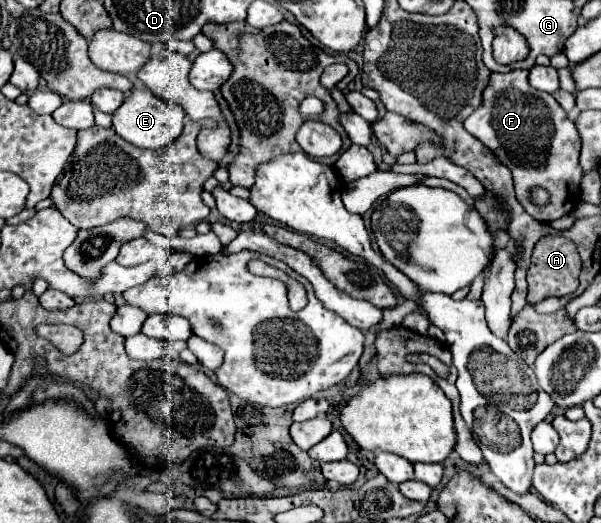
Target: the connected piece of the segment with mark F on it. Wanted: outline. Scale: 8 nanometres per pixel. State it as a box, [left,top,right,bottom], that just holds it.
[464,70,582,222]

